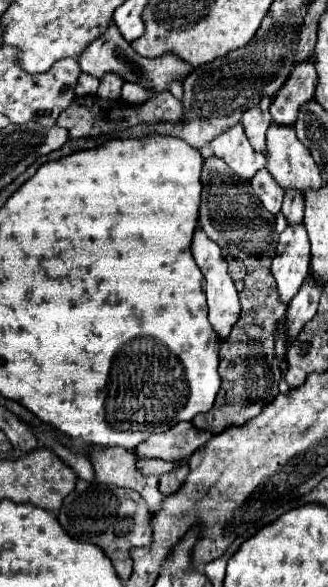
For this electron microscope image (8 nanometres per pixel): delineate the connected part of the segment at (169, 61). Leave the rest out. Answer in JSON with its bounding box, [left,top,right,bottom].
[80,22,194,96]

